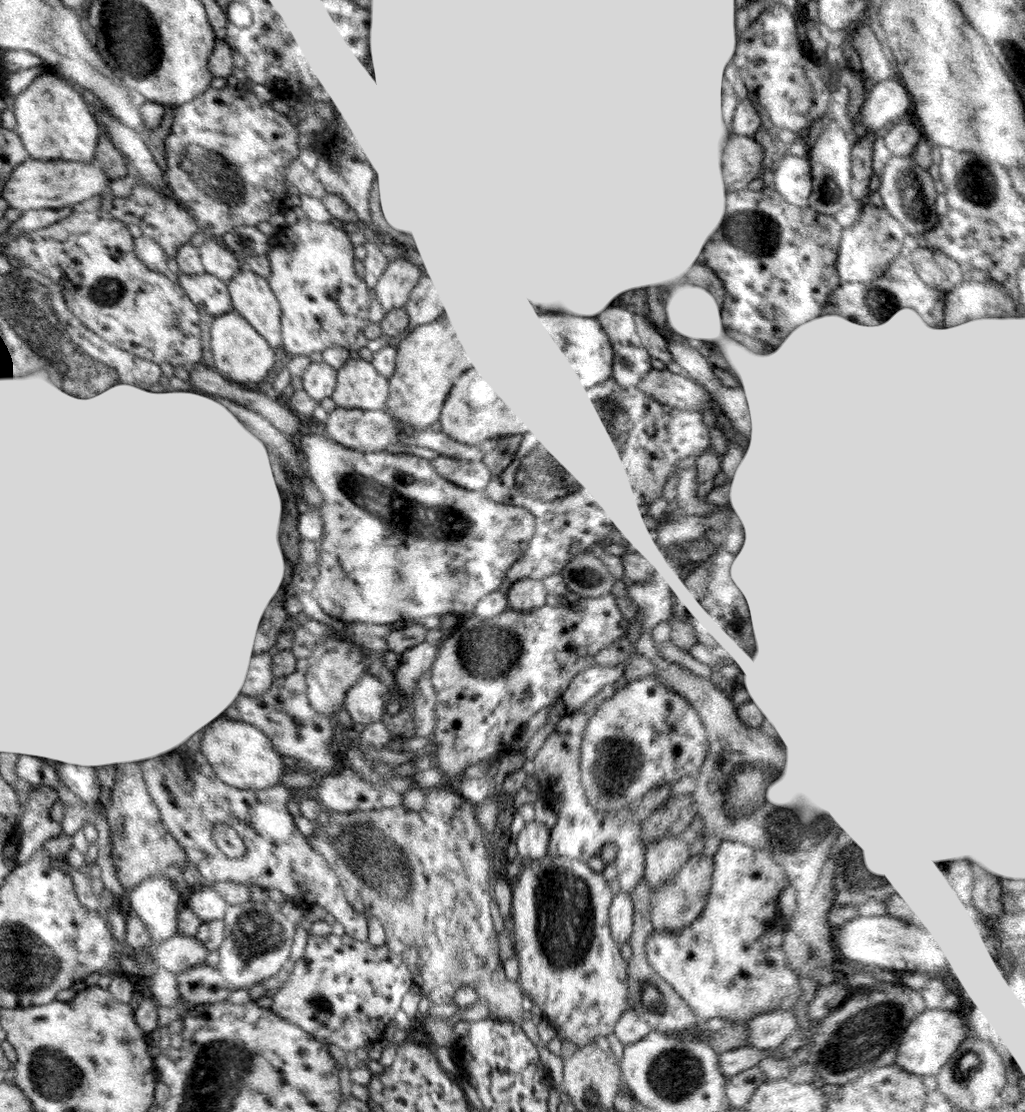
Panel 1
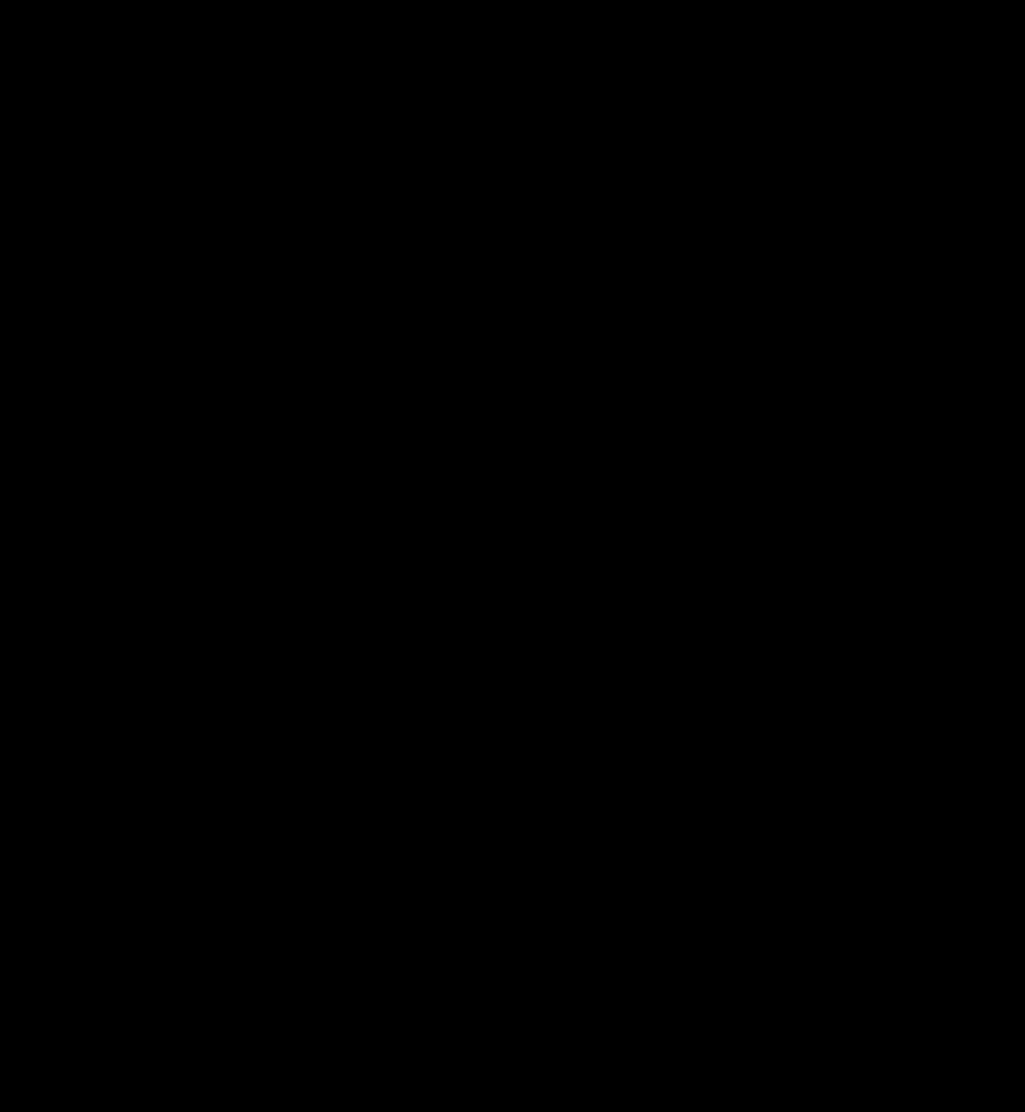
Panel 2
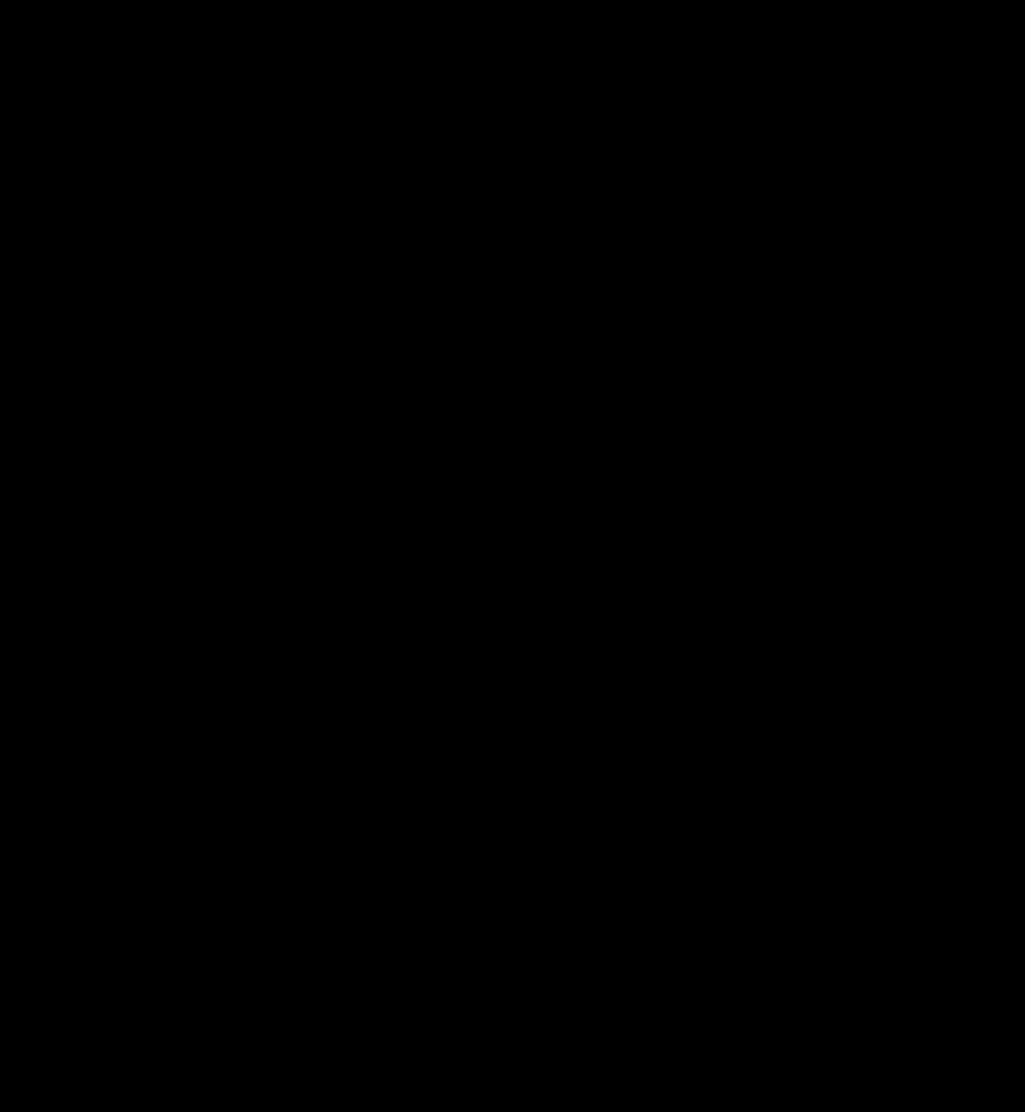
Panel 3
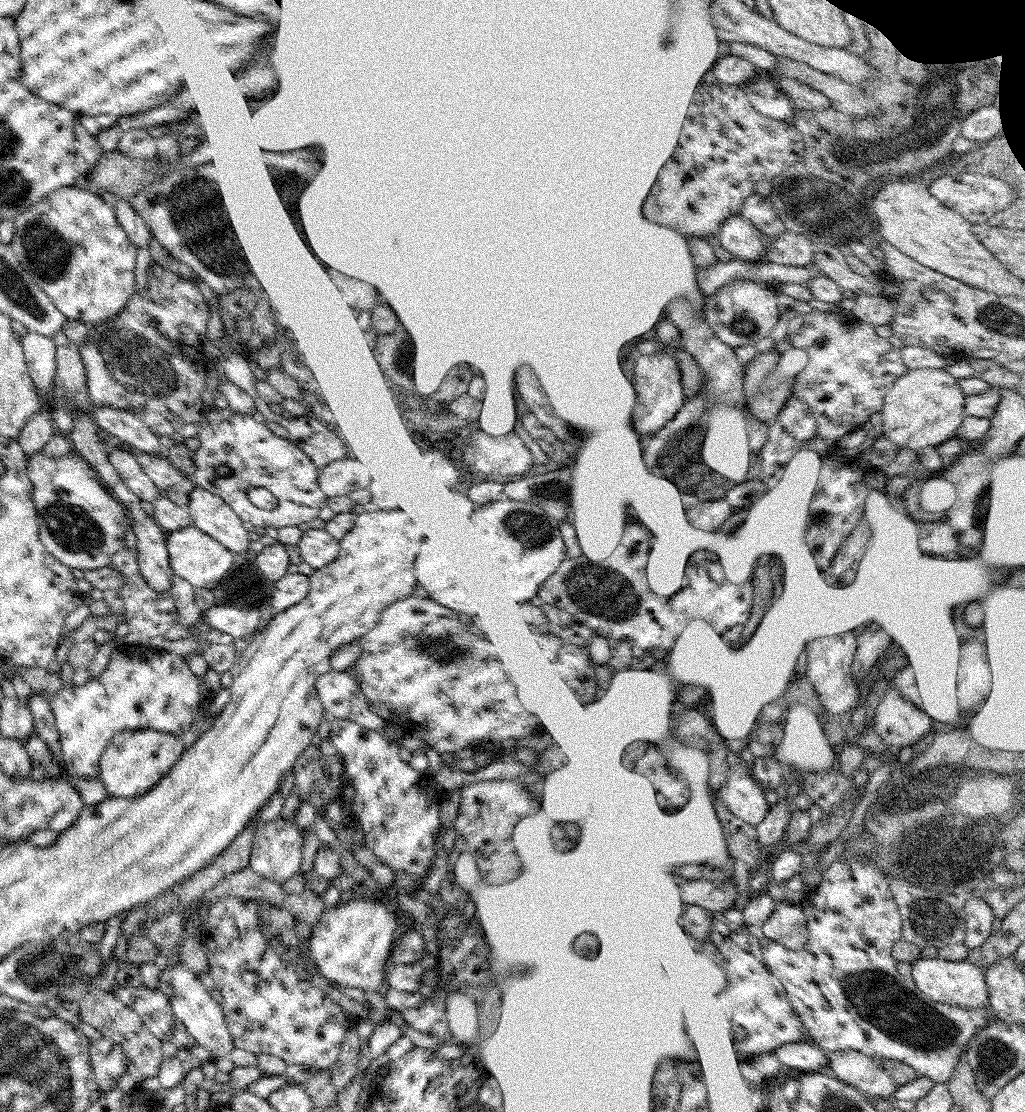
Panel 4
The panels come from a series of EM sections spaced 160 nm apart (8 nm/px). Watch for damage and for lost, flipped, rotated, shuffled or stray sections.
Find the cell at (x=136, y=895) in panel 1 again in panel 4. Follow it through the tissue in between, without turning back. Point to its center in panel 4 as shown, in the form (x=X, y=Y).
(x=191, y=1004)

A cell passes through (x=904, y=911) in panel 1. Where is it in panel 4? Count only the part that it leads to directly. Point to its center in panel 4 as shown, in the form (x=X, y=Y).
(x=1010, y=996)

